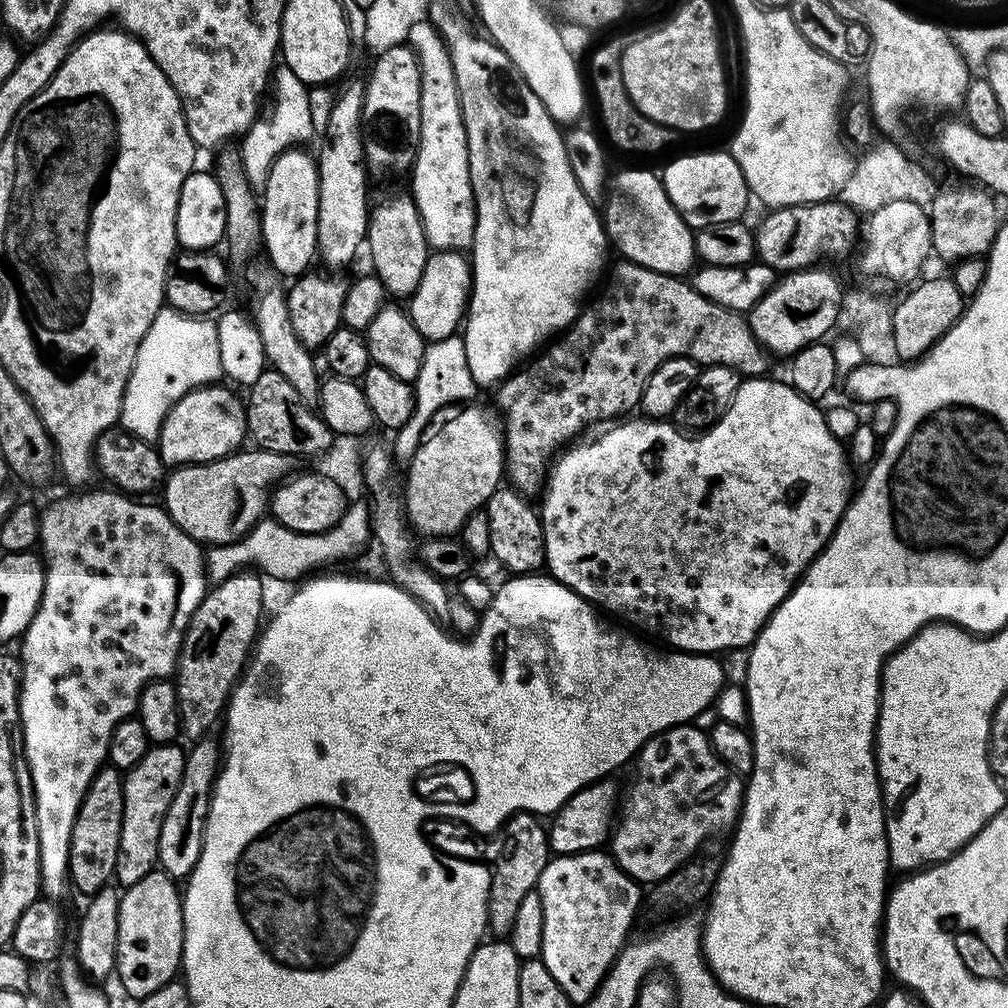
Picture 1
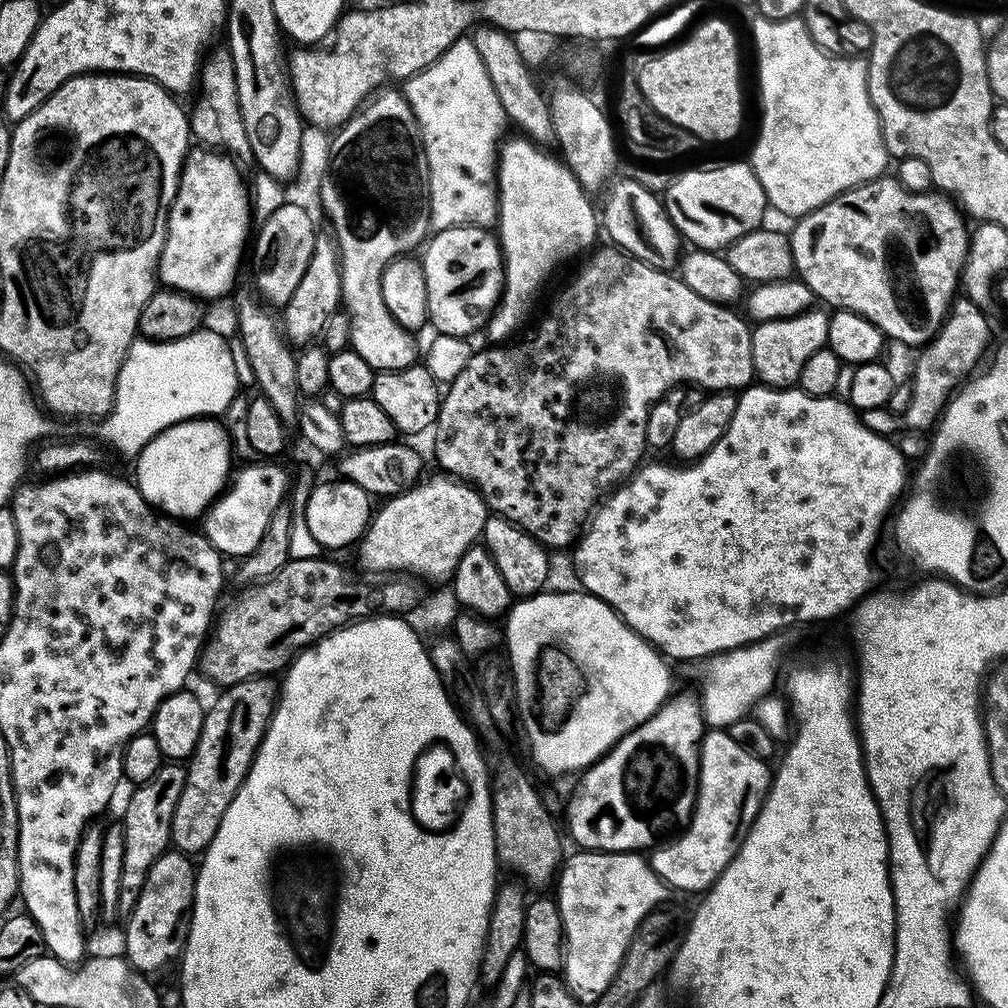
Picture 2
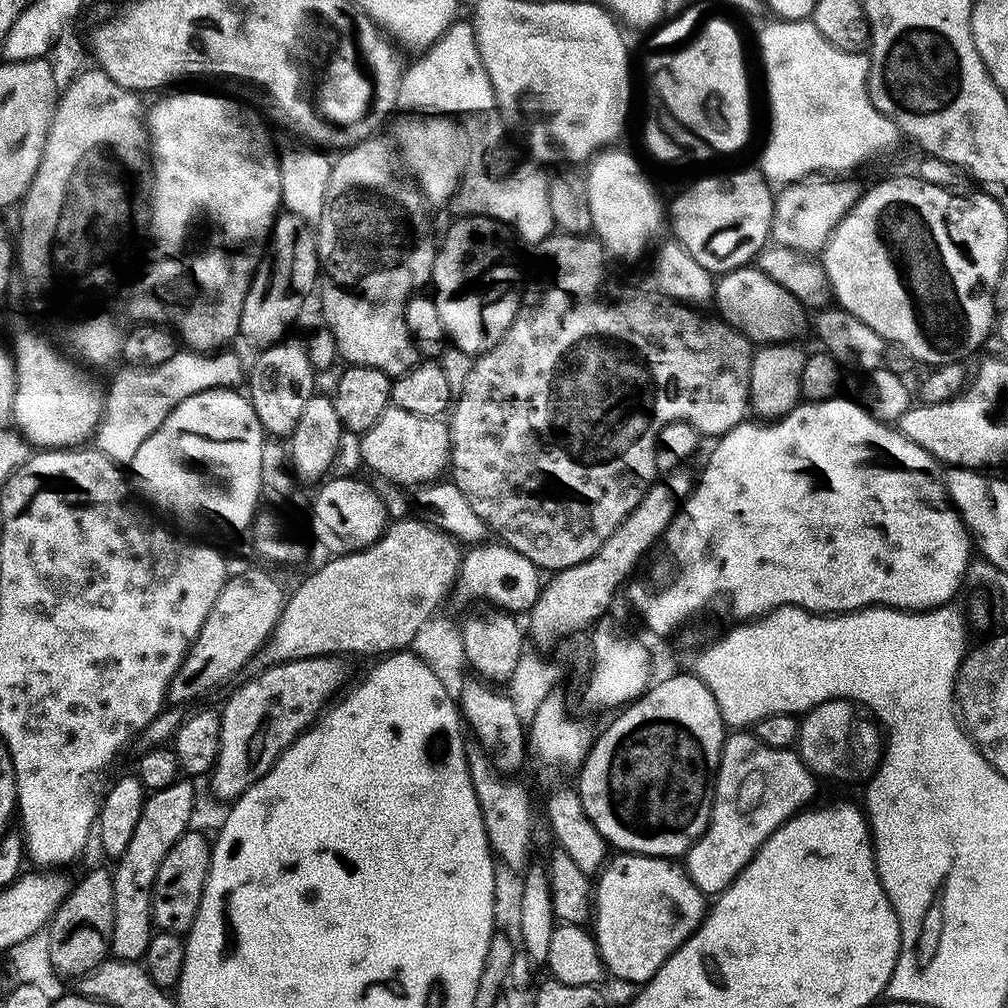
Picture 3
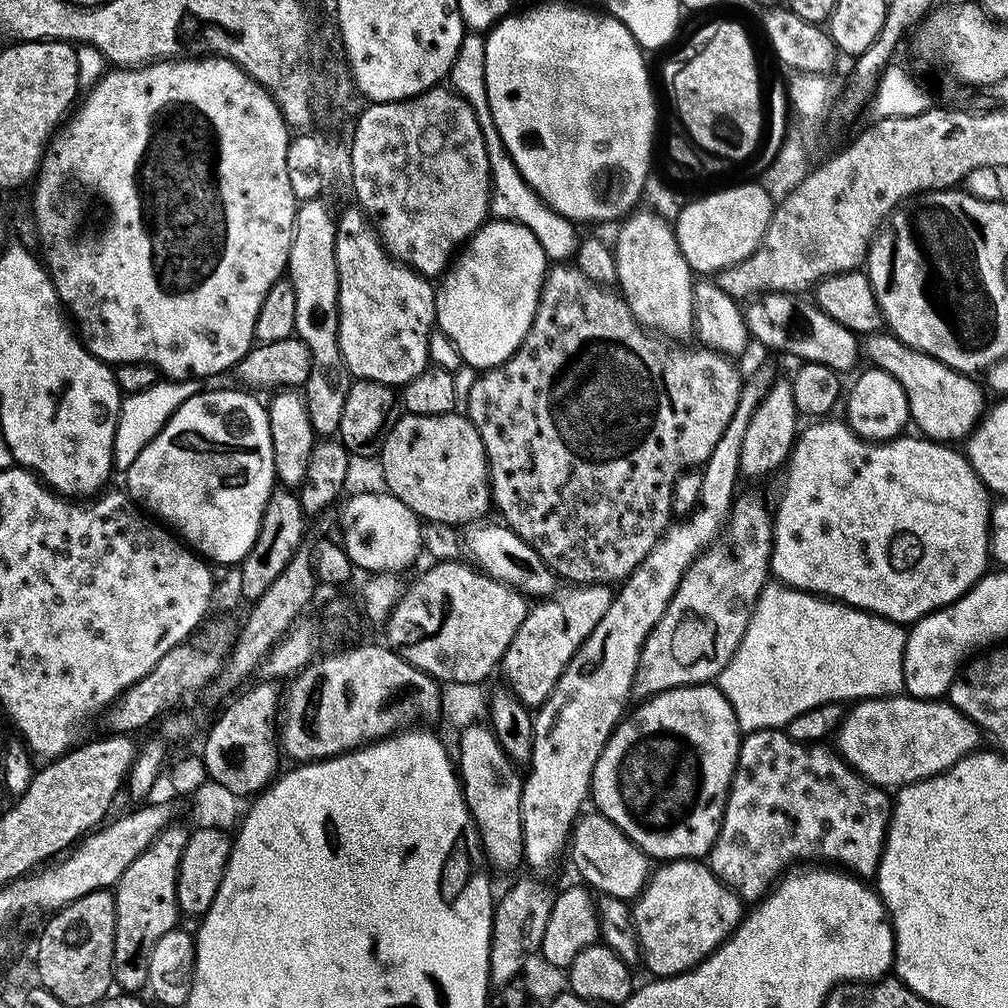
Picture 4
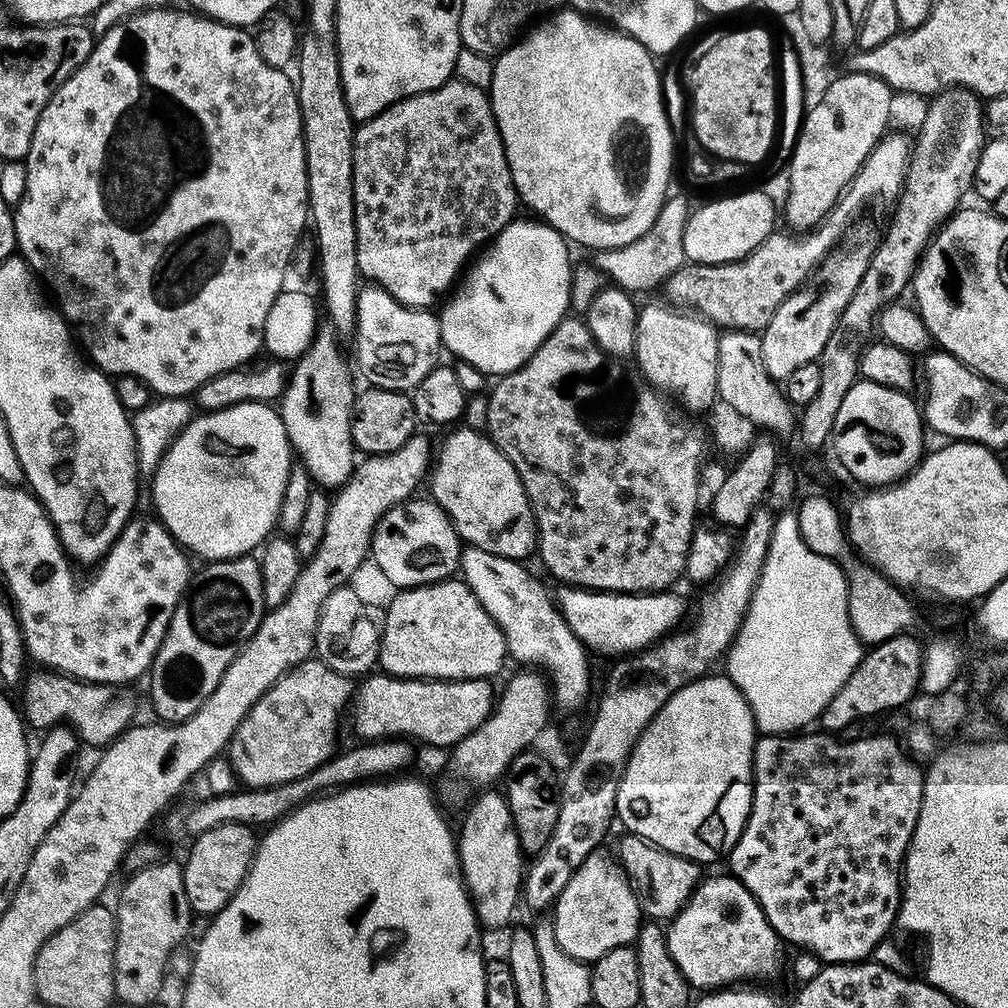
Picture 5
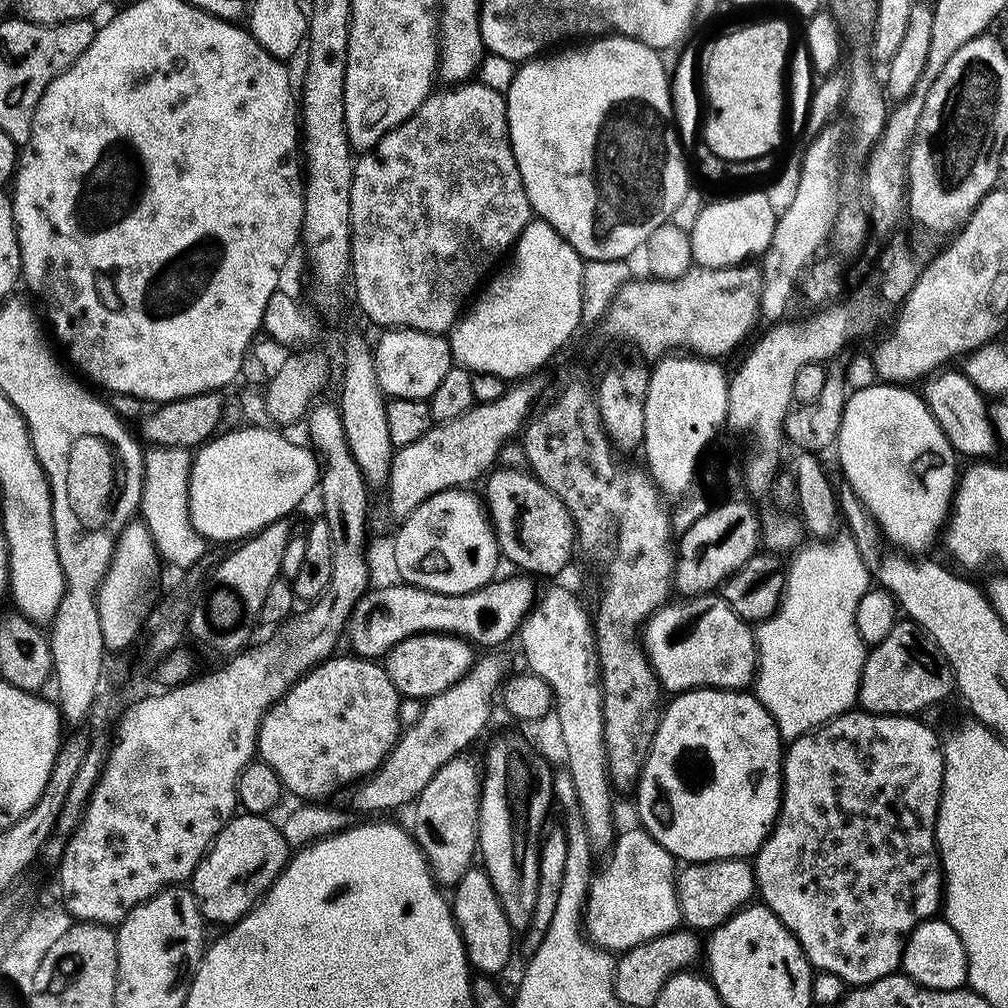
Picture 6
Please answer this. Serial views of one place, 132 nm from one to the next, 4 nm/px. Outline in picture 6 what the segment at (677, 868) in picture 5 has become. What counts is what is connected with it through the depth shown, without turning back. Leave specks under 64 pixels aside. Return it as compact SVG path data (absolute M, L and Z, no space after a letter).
M747 859L709 860L707 864L685 863L676 877L676 898L683 923L689 929L711 930L740 911L757 891L756 876Z

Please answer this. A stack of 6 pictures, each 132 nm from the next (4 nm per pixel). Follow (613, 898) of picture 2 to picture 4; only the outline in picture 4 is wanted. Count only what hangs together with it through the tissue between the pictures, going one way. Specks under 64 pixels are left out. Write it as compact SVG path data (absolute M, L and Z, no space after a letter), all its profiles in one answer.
M693 858L690 860L669 860L659 865L660 869L653 871L649 875L647 884L636 897L634 903L631 905L632 924L636 928L637 938L640 942L639 955L642 957L642 964L652 971L651 975L656 978L667 978L669 976L677 976L683 972L690 971L694 966L698 966L705 960L712 951L717 948L723 940L728 939L728 935L740 925L741 920L746 915L745 905L742 903L741 897L737 896L731 888L726 887L716 875L712 873L712 869L708 867L707 863L701 862L699 859Z

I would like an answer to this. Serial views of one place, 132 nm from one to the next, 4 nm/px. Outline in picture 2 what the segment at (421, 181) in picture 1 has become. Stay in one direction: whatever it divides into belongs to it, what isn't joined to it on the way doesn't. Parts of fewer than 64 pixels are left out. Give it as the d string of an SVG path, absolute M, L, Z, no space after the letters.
M466 36L457 39L430 69L424 69L407 81L402 91L420 126L429 195L429 225L435 231L462 224L493 229L499 219L496 181L502 140L500 134L508 119L473 39Z

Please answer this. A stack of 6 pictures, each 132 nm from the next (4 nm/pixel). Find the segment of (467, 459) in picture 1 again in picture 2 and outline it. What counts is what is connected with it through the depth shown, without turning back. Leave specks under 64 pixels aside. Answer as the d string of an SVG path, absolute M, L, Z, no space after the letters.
M439 474L421 479L412 485L407 492L385 499L384 504L375 509L368 525L367 532L360 538L360 564L368 574L407 574L425 581L451 581L454 570L458 566L458 558L466 554L472 544L481 539L484 524L490 515L480 493L471 484L457 480L447 474Z

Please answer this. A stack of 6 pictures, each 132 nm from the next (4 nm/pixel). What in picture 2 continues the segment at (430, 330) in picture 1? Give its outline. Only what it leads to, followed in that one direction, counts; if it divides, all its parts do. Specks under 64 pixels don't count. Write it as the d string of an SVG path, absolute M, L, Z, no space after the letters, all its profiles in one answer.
M475 224L454 225L437 231L423 252L428 324L442 335L468 338L471 332L479 328L481 331L500 303L504 290L504 254L499 239L489 229Z

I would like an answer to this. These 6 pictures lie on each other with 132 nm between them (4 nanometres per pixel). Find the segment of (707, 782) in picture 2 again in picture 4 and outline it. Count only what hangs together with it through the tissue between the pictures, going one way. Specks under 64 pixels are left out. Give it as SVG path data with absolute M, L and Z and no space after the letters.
M770 728L749 732L741 739L724 820L706 863L726 887L745 901L759 901L777 877L796 862L791 860L799 856L817 856L817 861L831 862L861 878L867 877L867 872L869 875L868 844L883 845L888 821L892 819L892 800L885 789L867 782L831 747L824 747L828 746L799 744L789 738L787 731Z

